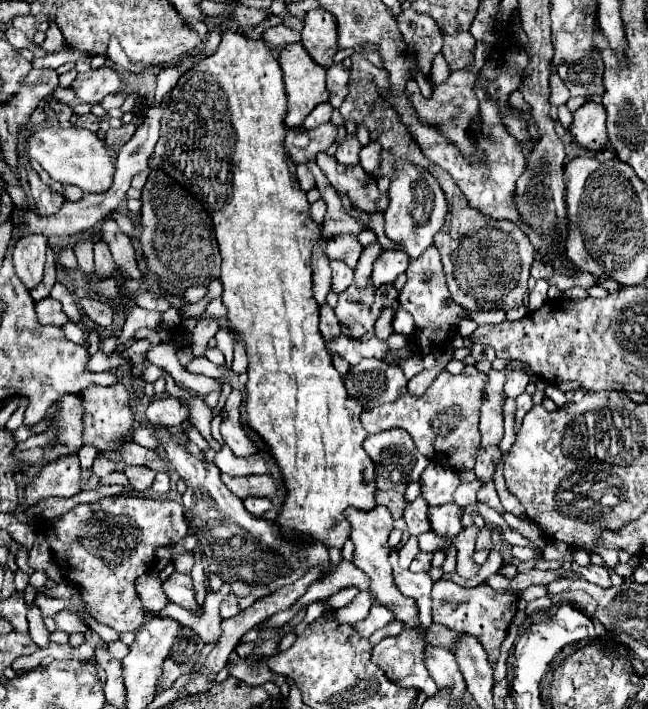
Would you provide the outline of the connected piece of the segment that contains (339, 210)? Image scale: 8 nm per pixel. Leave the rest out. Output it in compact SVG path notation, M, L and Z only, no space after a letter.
M315 161L307 164L311 170L316 187L319 189L321 197L327 201L327 217L323 221L323 231L321 231L321 241L325 237L337 235L337 233L349 233L349 235L359 235L367 225L363 221L355 221L343 207L341 199L338 197L336 190L329 183L326 176L317 166Z

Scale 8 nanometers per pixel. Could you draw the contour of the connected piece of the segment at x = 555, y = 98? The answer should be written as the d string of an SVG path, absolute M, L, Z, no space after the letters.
M551 73L551 79L549 79L549 85L551 85L551 105L559 107L559 105L565 105L569 101L569 89L565 89L565 83L561 81L561 77L557 73Z

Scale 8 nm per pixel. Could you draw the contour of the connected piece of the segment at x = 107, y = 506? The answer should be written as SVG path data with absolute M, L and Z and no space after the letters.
M133 495L107 497L97 503L77 505L65 517L53 519L45 533L63 577L83 589L89 613L115 631L137 631L145 623L135 579L151 569L157 547L181 541L189 525L177 501L147 499Z

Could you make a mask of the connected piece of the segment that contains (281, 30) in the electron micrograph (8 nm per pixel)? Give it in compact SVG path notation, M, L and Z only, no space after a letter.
M277 25L277 27L269 27L263 31L261 35L267 43L275 45L275 47L283 47L287 43L295 43L301 39L301 33L295 33L293 29L285 27L285 25Z

